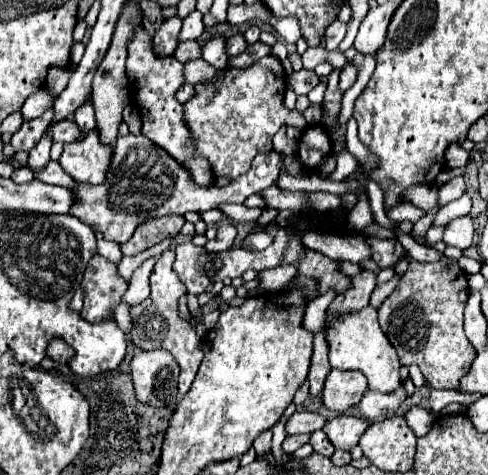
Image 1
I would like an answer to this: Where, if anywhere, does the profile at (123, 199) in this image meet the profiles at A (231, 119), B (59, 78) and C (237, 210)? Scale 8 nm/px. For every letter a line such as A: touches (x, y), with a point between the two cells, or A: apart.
A: touches (251, 164)
B: apart
C: touches (229, 202)

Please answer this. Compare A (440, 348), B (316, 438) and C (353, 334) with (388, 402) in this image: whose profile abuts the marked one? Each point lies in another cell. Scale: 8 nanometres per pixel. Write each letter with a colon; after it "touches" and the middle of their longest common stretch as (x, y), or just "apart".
A: apart
B: apart
C: touches (384, 393)

